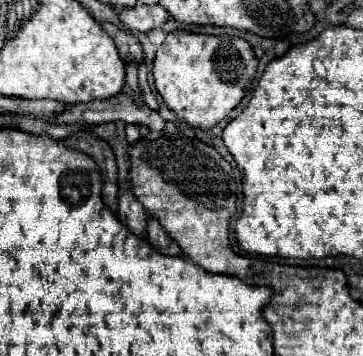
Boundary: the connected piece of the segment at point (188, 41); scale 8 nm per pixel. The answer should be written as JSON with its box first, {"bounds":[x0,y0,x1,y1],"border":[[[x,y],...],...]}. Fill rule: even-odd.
{"bounds":[154,30,258,130],"border":[[[174,30],[154,58],[154,86],[164,104],[190,126],[210,130],[226,118],[248,94],[258,70],[252,46],[236,36],[212,36]]]}

